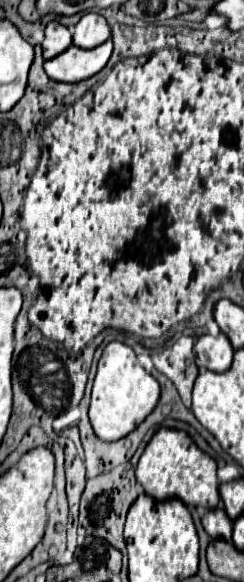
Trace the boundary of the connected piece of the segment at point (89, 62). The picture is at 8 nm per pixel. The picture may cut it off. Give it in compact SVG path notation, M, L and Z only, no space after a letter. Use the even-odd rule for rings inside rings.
M111 40L93 50L71 46L65 54L59 54L53 60L45 60L43 68L51 80L73 84L95 76L107 64L111 52L113 52Z

